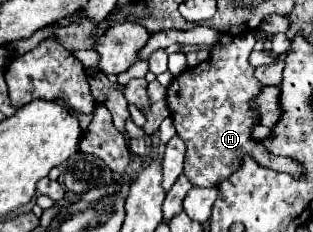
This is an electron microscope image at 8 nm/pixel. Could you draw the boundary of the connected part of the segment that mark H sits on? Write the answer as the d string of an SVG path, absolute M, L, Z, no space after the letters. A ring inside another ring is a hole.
M237 35L231 43L221 45L217 49L211 49L211 55L207 61L199 63L197 67L185 69L181 75L173 77L171 85L167 87L167 107L171 111L173 125L177 129L177 137L183 139L187 153L185 153L185 171L183 175L195 185L195 187L215 187L223 179L227 179L233 171L237 171L245 157L255 159L261 167L277 169L285 173L297 173L297 165L285 157L273 157L261 141L253 139L253 127L259 125L257 107L251 103L263 89L263 83L259 83L253 75L255 67L249 63L249 53L253 51L255 37L249 35Z

